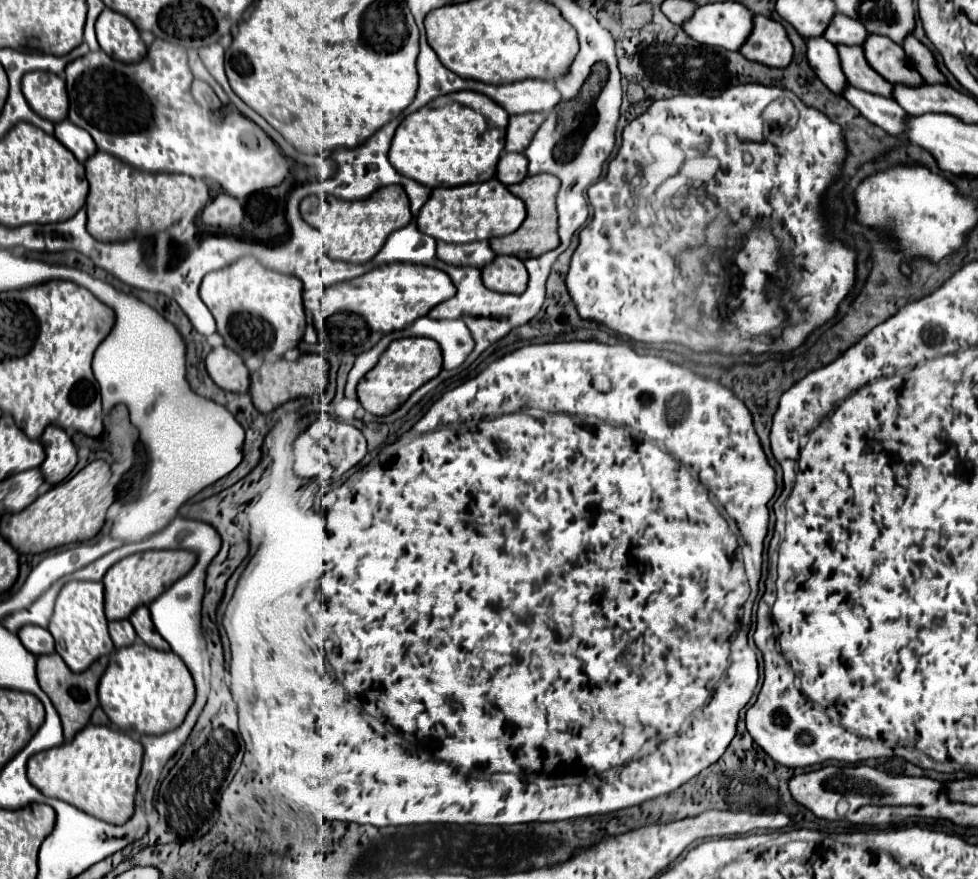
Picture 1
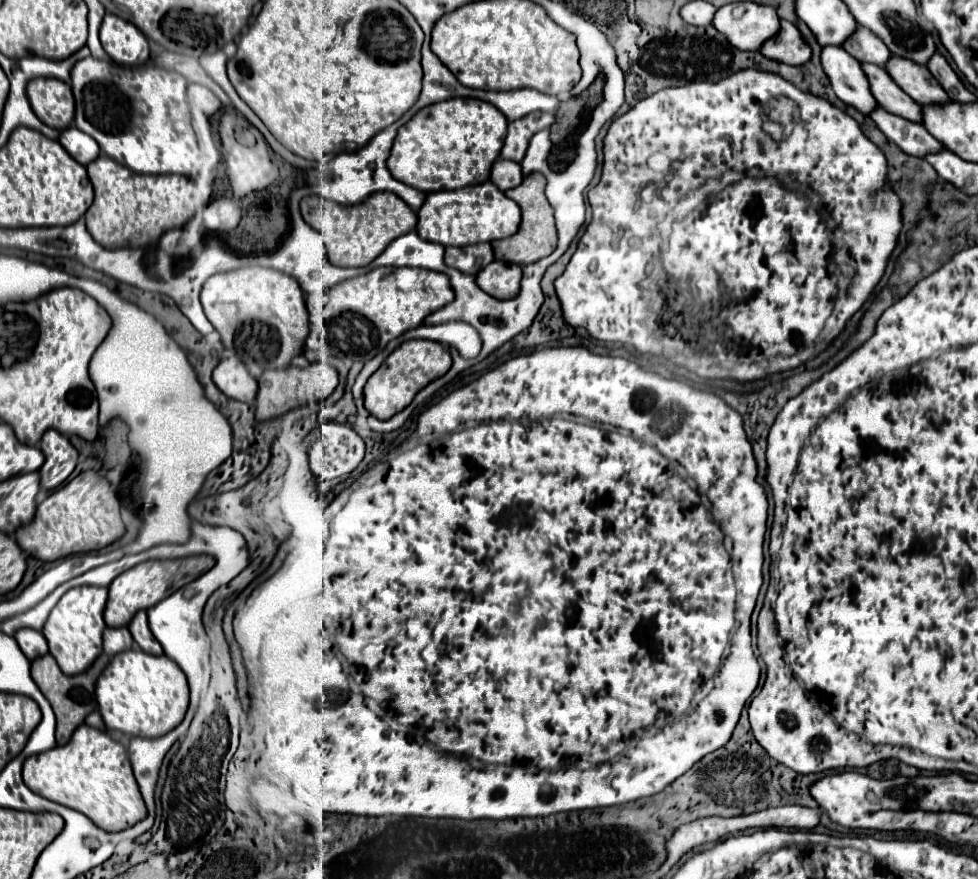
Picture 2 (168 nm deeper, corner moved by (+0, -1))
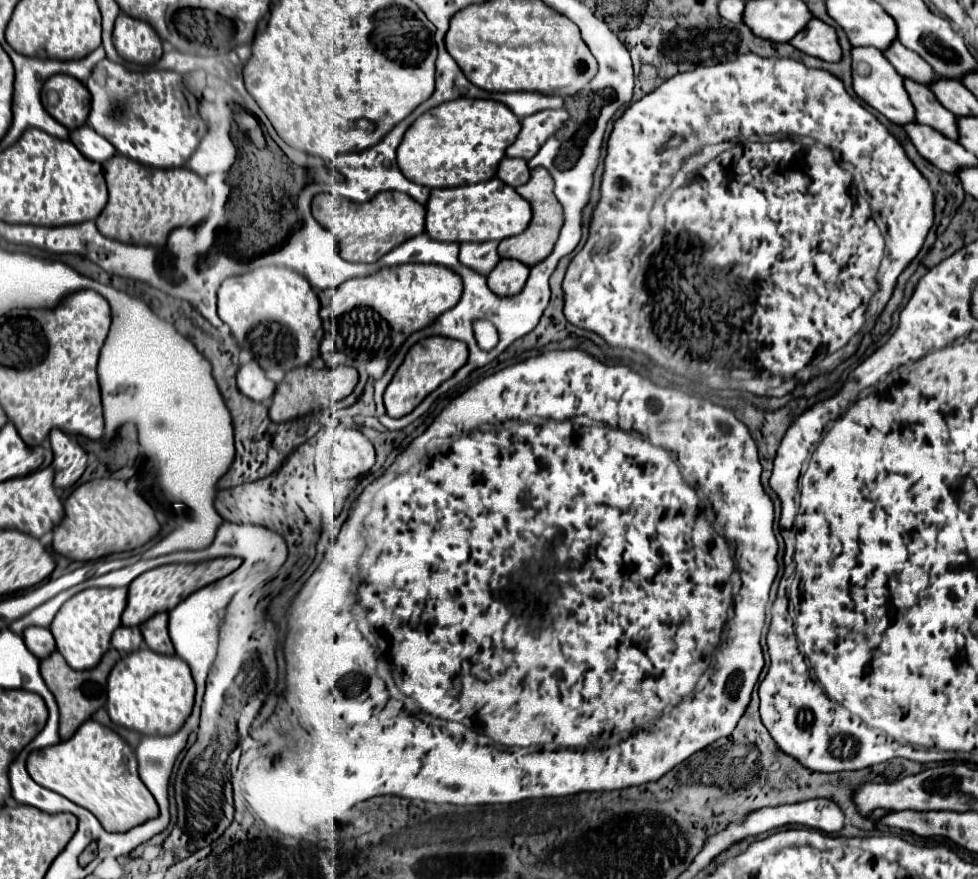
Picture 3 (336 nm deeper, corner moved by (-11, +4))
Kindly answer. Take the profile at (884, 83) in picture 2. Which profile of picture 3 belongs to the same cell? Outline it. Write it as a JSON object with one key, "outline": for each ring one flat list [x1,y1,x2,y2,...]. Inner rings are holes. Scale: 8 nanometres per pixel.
{"outline":[[905,81,905,89,909,91,909,97,917,109,917,123,929,125,949,139,959,139,957,115,945,109,929,87,917,85,915,81]]}

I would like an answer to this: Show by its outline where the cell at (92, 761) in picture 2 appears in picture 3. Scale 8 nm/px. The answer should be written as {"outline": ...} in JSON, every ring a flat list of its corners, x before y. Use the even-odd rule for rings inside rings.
{"outline":[[93,719,85,721,71,739,33,751,27,757,27,773,41,787,91,811,109,833,129,831,159,815,157,801,139,779,135,751,115,731]]}

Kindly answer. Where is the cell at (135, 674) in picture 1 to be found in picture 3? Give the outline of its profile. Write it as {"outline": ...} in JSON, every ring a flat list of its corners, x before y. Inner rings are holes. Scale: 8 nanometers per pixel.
{"outline":[[151,649,133,651,119,659,107,683,107,713,113,723,143,735,173,735,191,715,195,683,189,665,177,655,159,655]]}

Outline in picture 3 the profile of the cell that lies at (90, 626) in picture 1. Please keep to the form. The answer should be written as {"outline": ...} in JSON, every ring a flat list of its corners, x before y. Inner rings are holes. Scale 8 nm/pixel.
{"outline":[[127,587,119,589,87,589,71,597,55,615,51,623,51,633,57,643,57,651,65,657,69,667,93,669,103,653,109,649,113,631,121,625,121,615,127,607]]}

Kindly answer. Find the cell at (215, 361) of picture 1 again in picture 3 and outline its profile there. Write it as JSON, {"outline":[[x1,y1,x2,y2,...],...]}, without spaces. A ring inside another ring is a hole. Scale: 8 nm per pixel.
{"outline":[[251,361,237,371,237,387,253,401,267,403,273,397,277,385,271,379,267,379,265,371,255,361]]}

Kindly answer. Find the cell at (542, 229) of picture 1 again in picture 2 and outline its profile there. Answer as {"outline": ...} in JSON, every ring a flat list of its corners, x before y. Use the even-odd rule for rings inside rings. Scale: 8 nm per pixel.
{"outline":[[534,172,534,174,526,176,520,186,506,192,506,196,512,198,522,208,522,222,514,236,492,242,496,260,506,260,506,262,514,262,518,266,526,266,526,264,538,262,540,258,554,252,556,242,558,242,558,232,554,226,554,210,544,194,544,188,546,188,546,176,540,172]]}

